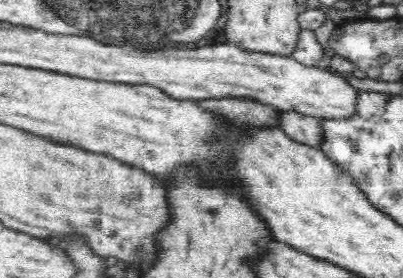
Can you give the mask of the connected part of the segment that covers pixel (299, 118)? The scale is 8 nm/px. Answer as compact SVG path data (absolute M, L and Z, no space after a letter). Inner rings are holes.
M284 111L281 130L285 132L288 139L318 150L321 150L322 144L327 141L323 120L312 116Z

